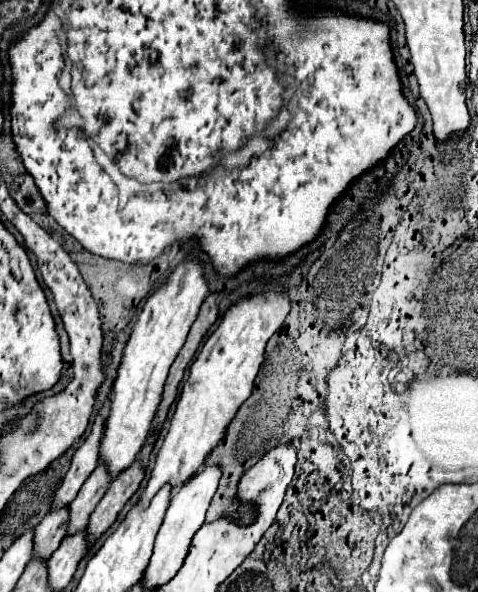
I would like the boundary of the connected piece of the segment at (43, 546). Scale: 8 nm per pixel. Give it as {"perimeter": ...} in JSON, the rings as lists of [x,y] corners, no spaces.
{"perimeter":[[[67,508],[49,512],[35,528],[33,556],[49,558],[59,548],[65,528],[67,528]]]}

